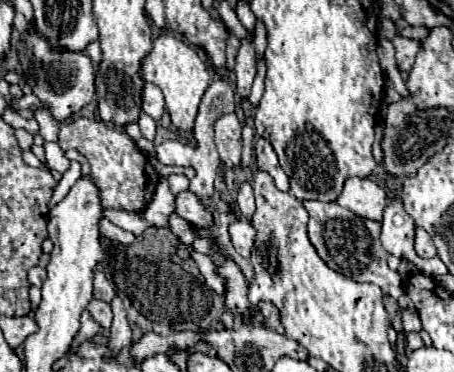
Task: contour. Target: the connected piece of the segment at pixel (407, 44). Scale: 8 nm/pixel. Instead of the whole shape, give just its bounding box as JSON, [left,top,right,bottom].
[393,35,421,73]

